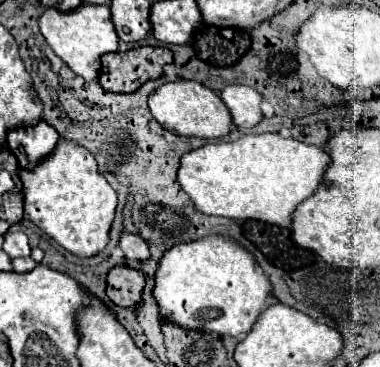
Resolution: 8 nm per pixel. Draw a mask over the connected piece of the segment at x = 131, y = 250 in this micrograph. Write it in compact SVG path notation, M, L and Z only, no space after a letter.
M122 234L120 238L120 248L124 250L124 256L128 260L138 260L138 262L144 262L150 258L150 248L148 248L148 242L144 242L140 236L134 236L134 234Z

